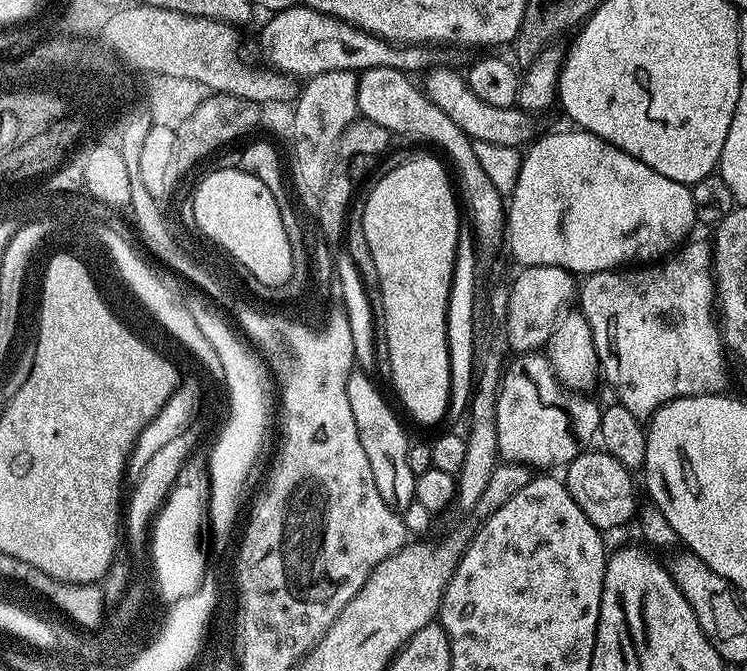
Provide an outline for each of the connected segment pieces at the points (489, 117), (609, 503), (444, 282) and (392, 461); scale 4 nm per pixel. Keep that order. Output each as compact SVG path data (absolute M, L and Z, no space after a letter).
M452 68L430 69L425 74L424 80L422 79L422 87L434 104L446 110L446 114L450 114L450 118L454 118L454 122L458 122L458 126L462 126L462 130L474 142L478 140L498 142L500 146L514 148L521 143L519 140L529 139L529 113L516 106L507 108L486 102L478 94L474 94L474 90L470 90L467 79L461 73L459 76Z
M603 450L592 451L581 452L566 465L568 493L574 498L574 502L578 502L578 510L582 510L582 514L586 514L586 518L594 522L596 528L620 528L638 512L633 473L610 453Z
M416 156L413 160L390 169L373 186L368 201L363 201L362 204L366 242L370 246L370 254L374 254L374 266L378 266L379 307L384 308L384 340L388 343L392 388L396 391L397 398L404 403L405 410L420 424L436 424L440 419L445 419L448 416L450 394L448 295L452 289L456 243L460 237L462 221L460 212L456 209L458 196L453 181L452 184L448 181L449 169L445 161L440 160L435 160L432 156Z
M356 370L349 375L346 386L346 398L350 398L350 411L354 413L354 426L358 426L358 438L362 442L362 450L366 450L366 458L370 458L370 470L374 474L374 482L378 486L378 494L391 508L404 510L408 503L416 499L415 484L417 469L412 469L408 461L408 436L396 417L396 412L384 401L382 393L367 371Z

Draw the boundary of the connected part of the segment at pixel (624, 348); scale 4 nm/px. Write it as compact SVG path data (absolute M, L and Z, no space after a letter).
M695 238L689 239L683 246L677 247L663 262L652 262L647 266L624 266L610 272L594 272L585 280L588 281L585 284L583 281L578 288L579 311L583 312L590 322L590 330L596 346L596 356L600 360L603 379L608 379L609 386L616 391L615 399L630 414L644 422L651 418L666 402L677 400L683 396L706 396L713 390L723 389L720 387L728 380L728 364L724 361L724 356L726 357L724 337L720 330L717 313L714 311L716 282L712 271L712 246L707 239L705 241L695 240Z

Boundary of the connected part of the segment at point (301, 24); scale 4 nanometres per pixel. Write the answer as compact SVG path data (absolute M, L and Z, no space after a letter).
M304 2L293 3L291 8L269 15L267 19L260 32L260 52L269 60L265 60L269 65L296 78L311 78L330 70L348 70L357 74L366 68L404 70L409 67L408 60L414 59L417 52L412 46L401 50L391 40L383 40L373 32L319 12Z

